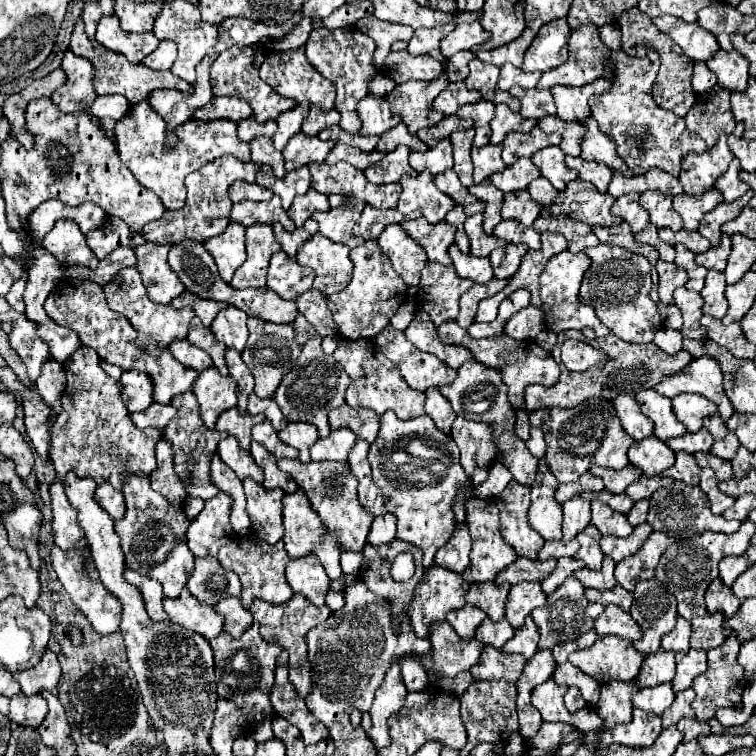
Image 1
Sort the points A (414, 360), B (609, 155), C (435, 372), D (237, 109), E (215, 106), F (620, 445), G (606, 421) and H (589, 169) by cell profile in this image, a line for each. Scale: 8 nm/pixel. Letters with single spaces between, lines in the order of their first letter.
A C
B
D E
F G
H

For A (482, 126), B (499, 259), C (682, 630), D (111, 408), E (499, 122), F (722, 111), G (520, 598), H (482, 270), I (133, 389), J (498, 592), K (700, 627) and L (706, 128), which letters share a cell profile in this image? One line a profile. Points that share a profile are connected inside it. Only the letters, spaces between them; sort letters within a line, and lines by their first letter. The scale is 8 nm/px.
A
B
C
D
E
F L
G
H
I
J
K

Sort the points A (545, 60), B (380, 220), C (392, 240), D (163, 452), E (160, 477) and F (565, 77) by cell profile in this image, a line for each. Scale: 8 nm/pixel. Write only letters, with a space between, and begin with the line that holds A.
A
B
C
D E
F

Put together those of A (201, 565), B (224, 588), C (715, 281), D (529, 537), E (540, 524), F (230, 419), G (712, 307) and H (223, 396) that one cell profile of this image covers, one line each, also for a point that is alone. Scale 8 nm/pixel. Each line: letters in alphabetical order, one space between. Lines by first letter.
A B
C G
D
E
F
H

